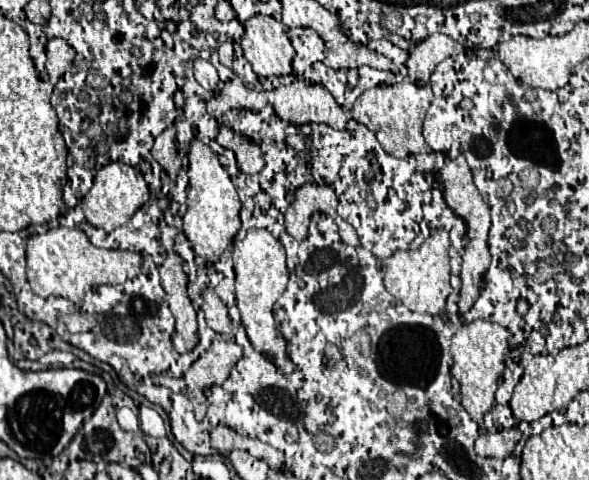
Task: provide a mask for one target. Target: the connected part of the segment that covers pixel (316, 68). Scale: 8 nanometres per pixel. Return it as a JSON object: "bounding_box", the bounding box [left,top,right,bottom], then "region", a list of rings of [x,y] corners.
{"bounding_box":[292,27,328,84],"region":[[[307,27],[300,28],[299,40],[292,61],[297,79],[309,84],[327,83],[328,73],[324,72],[326,66],[323,64],[327,53],[325,42],[313,29]]]}

